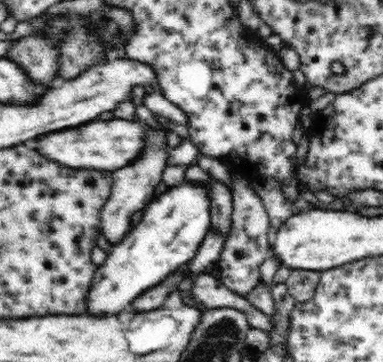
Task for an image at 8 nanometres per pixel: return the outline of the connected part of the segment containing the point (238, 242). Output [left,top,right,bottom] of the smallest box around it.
[216,176,271,297]

